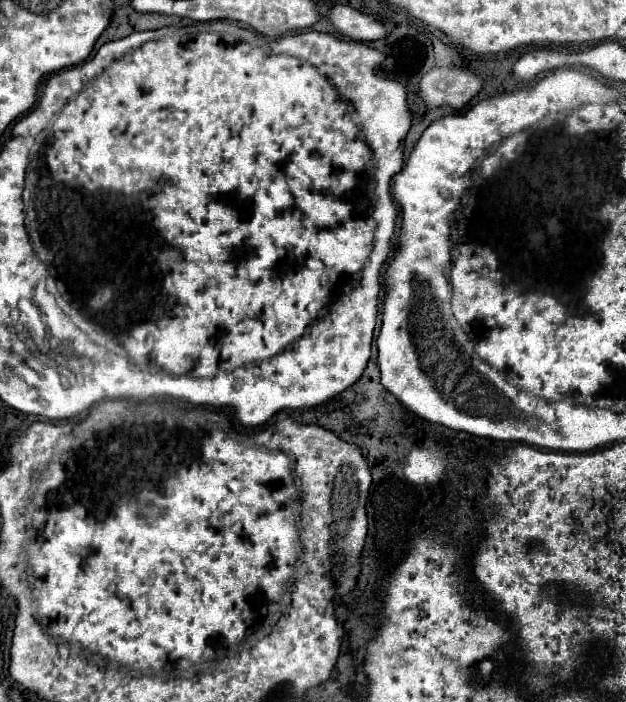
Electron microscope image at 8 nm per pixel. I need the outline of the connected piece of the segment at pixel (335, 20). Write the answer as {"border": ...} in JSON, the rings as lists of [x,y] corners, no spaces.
{"border":[[[334,6],[330,10],[328,18],[340,34],[344,34],[352,40],[372,42],[372,40],[382,40],[390,34],[382,22],[374,20],[370,14],[360,12],[352,6]]]}

